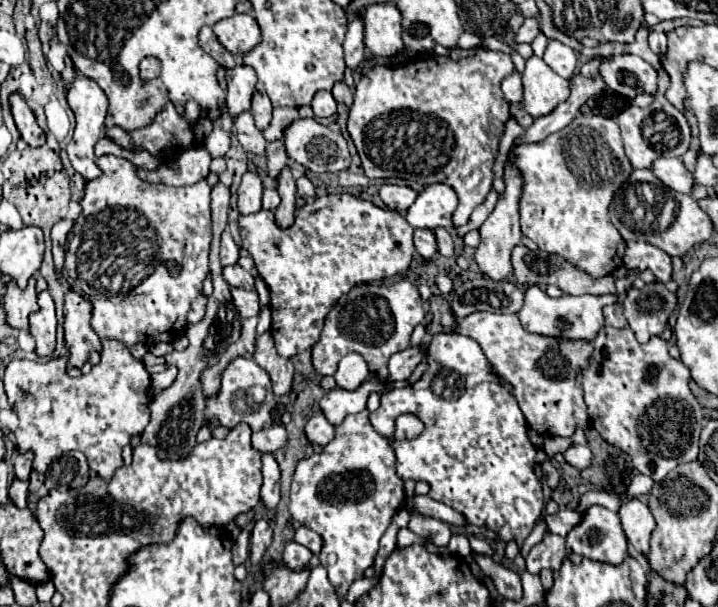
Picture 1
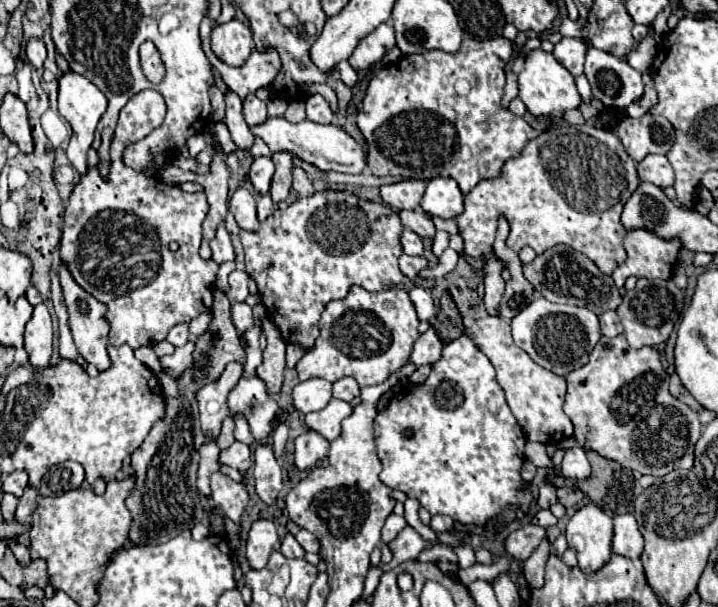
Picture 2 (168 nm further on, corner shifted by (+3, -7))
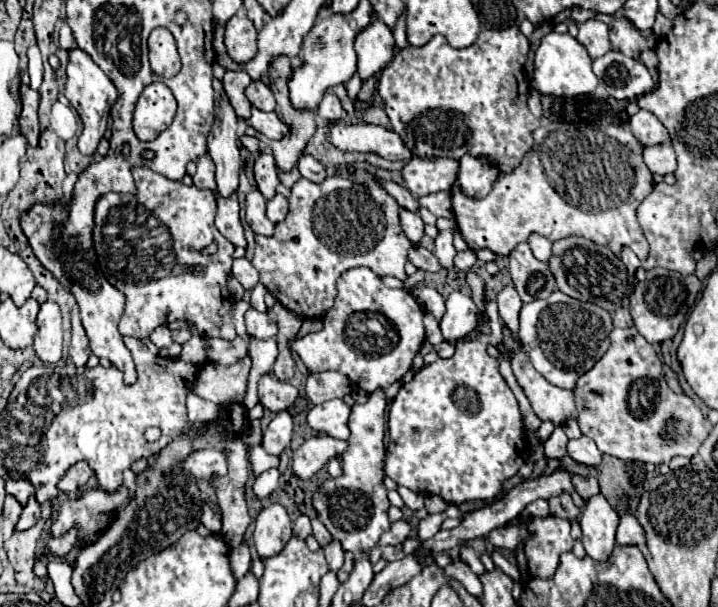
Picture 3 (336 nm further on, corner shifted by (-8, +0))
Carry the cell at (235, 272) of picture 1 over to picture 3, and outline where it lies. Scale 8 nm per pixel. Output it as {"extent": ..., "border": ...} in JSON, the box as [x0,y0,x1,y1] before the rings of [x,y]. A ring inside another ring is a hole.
{"extent":[233,258,259,290],"border":[[[237,258],[233,262],[233,276],[241,282],[245,290],[253,290],[253,286],[259,282],[259,272],[247,258]]]}

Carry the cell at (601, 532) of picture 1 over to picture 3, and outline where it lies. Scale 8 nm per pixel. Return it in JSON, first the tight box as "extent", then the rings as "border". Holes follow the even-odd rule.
{"extent":[579,494,619,562],"border":[[[603,494],[591,496],[587,500],[579,524],[583,530],[581,542],[587,550],[587,556],[591,556],[597,562],[605,562],[615,546],[615,530],[619,524],[619,516],[609,506]]]}

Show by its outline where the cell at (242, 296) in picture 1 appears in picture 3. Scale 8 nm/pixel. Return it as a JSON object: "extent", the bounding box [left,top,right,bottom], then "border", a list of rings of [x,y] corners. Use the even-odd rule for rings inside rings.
{"extent":[245,306,277,338],"border":[[[253,306],[245,312],[245,324],[247,332],[255,338],[273,338],[277,334],[277,324],[267,312],[257,312]]]}

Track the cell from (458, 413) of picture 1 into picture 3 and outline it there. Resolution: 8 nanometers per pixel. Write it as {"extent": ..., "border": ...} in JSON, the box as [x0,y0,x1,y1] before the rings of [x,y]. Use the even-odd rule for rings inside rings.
{"extent":[385,302,529,504],"border":[[[495,302],[485,306],[491,332],[469,334],[469,340],[455,342],[455,354],[449,360],[437,360],[415,374],[389,406],[389,444],[385,474],[399,486],[421,494],[437,494],[447,504],[463,504],[473,500],[493,500],[503,482],[519,472],[529,456],[529,440],[523,426],[519,404],[499,374],[499,360],[487,354],[487,346],[503,342],[503,324],[497,316]]]}

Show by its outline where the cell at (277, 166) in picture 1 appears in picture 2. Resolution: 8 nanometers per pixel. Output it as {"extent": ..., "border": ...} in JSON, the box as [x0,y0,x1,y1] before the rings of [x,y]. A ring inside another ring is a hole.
{"extent":[250,157,274,195],"border":[[[258,157],[254,159],[252,167],[250,167],[250,181],[252,181],[252,187],[256,193],[264,195],[270,191],[270,179],[274,175],[274,165],[272,165],[272,159],[270,157]]]}

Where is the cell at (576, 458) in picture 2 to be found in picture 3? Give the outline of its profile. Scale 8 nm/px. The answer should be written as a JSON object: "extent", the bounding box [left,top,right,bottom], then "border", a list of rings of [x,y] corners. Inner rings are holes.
{"extent":[569,436,601,466],"border":[[[581,436],[579,440],[571,440],[569,446],[569,456],[579,462],[579,464],[585,464],[585,466],[599,466],[601,462],[601,452],[599,448],[595,446],[595,442],[587,436]]]}

